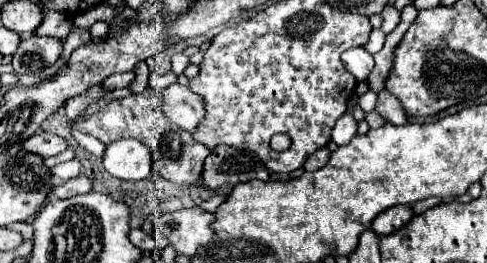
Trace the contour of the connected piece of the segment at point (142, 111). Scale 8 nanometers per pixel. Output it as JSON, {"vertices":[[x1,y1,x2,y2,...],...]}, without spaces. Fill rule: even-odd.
{"vertices":[[147,88,141,94,131,94,127,98,111,100,99,112,91,116,79,116,77,120,71,122,71,126,83,134,95,136,103,144,111,144,121,138,135,138,151,148,153,162,155,162,153,170,163,180,169,180,173,184,197,184,199,172,203,170,203,162,211,152,203,144,193,140,189,132,183,132,183,128,171,124,167,116,163,116,159,106,161,106,161,96,153,88]]}

